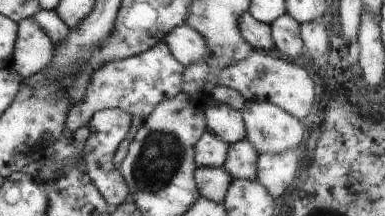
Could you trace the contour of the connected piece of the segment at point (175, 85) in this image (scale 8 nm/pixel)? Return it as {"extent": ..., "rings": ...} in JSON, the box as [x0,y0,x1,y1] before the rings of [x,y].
{"extent":[67,41,183,170],"rings":[[[164,41],[157,43],[153,49],[146,51],[144,54],[123,59],[123,61],[105,63],[99,71],[95,71],[85,99],[79,105],[71,108],[69,119],[67,119],[67,135],[75,137],[77,129],[90,126],[92,119],[100,111],[111,109],[129,111],[133,115],[132,133],[121,144],[115,159],[117,169],[121,170],[133,143],[132,137],[136,136],[149,117],[152,117],[157,105],[183,91],[183,83],[183,65],[171,55],[171,51]]]}

